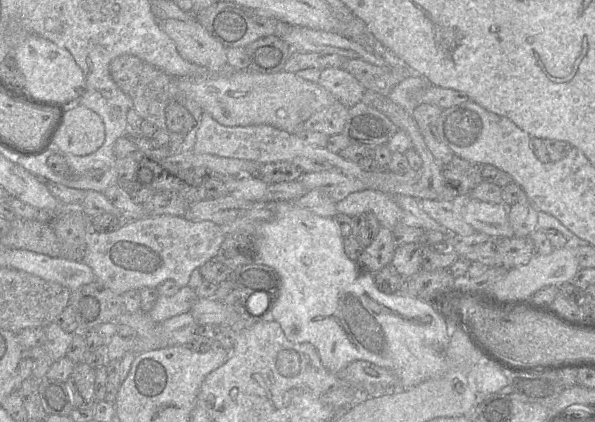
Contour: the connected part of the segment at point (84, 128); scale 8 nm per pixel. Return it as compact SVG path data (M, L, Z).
M75 104L64 118L54 139L54 152L88 155L98 150L105 141L105 125L94 111Z

